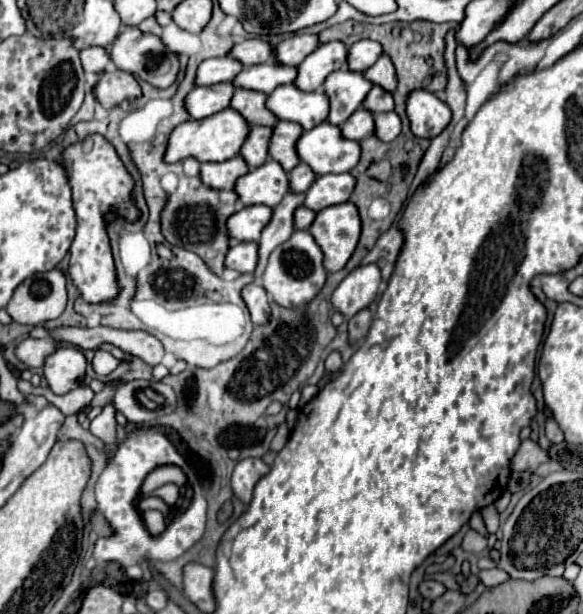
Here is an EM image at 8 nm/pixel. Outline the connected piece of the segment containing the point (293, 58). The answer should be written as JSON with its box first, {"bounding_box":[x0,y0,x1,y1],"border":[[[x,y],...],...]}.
{"bounding_box":[275,33,319,65],"border":[[[297,33],[293,37],[287,37],[275,47],[275,55],[279,63],[283,65],[299,65],[309,53],[313,53],[319,47],[319,37],[309,33]]]}

